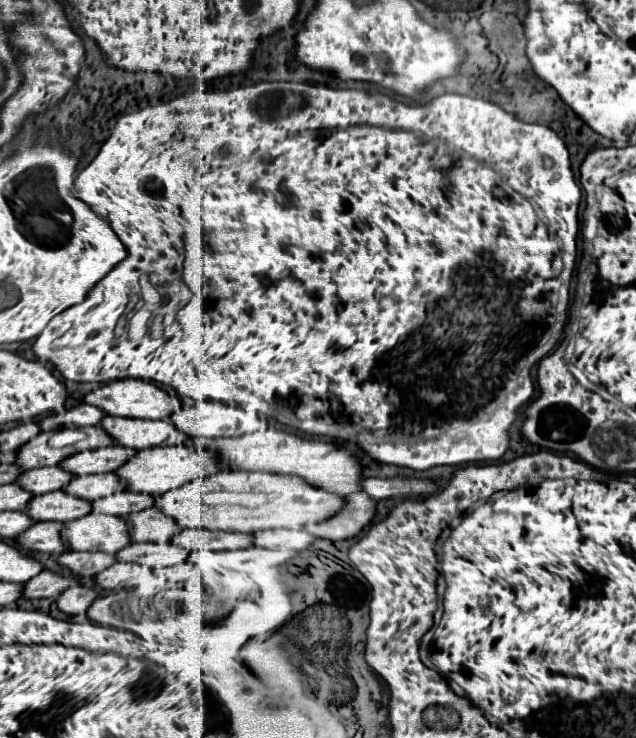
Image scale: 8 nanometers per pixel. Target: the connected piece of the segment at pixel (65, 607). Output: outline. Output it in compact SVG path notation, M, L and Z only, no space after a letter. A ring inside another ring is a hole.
M75 585L75 587L67 589L65 593L61 593L55 599L55 603L63 613L79 615L79 613L87 613L87 609L91 607L91 601L95 601L97 597L99 597L99 593L95 589Z

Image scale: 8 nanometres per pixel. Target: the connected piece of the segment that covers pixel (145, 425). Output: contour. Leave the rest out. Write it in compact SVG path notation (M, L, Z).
M103 417L103 429L115 437L117 445L131 447L141 451L145 447L161 447L161 445L181 445L187 435L181 433L171 421L149 421L149 419L129 419L129 417Z

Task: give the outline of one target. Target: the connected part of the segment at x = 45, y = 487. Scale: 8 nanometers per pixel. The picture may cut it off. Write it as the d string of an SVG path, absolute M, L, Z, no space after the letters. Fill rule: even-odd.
M41 467L41 469L31 469L25 471L17 485L23 485L23 489L31 489L35 495L43 495L43 493L51 493L51 491L59 491L65 485L69 485L69 481L75 475L61 469L61 467Z

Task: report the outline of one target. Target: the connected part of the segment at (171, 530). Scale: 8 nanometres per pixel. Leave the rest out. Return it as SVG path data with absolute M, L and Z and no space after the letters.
M151 507L143 513L131 515L131 539L133 543L141 541L153 541L153 543L167 543L171 541L179 531L179 525L175 519L165 515L161 509Z

